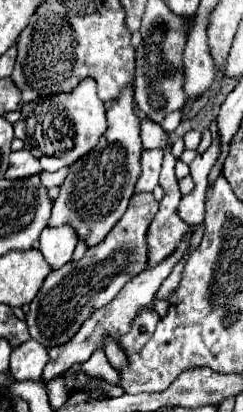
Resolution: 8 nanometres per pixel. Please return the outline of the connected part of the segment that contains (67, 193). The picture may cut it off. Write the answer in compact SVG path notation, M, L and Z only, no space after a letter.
M131 80L107 110L107 130L103 138L99 138L95 150L79 158L79 162L71 166L71 172L61 186L61 194L53 202L53 212L49 218L51 226L71 222L77 228L79 238L85 240L87 246L95 246L107 236L107 232L119 222L121 214L127 210L129 198L133 196L135 178L139 176L139 124L141 122L135 114Z

